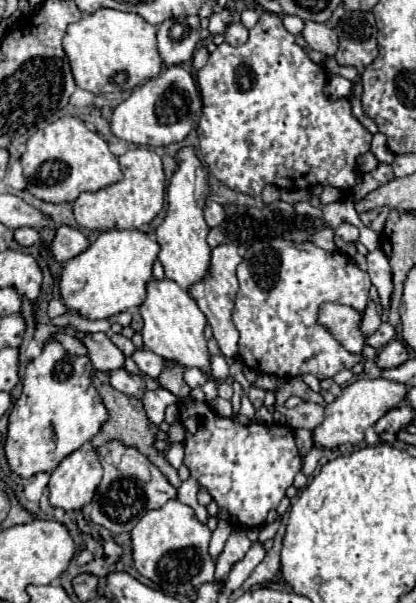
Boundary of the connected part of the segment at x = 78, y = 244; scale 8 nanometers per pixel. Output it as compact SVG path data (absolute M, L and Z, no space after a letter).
M61 225L61 227L57 227L57 235L55 235L49 251L59 263L67 263L69 259L81 255L89 245L91 245L91 241L79 229Z

